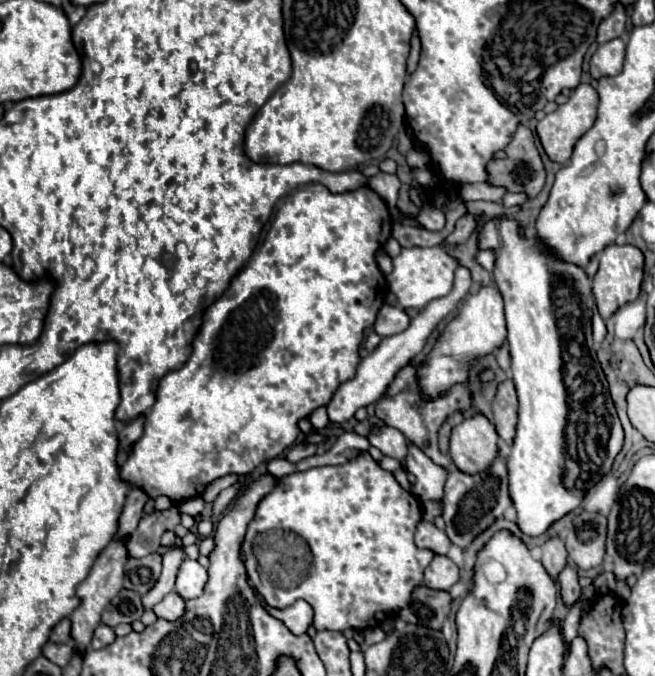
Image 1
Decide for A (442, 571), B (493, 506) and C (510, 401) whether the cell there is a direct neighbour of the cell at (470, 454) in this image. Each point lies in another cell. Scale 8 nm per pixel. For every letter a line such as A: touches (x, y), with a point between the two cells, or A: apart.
A: apart
B: touches (480, 472)
C: touches (497, 432)

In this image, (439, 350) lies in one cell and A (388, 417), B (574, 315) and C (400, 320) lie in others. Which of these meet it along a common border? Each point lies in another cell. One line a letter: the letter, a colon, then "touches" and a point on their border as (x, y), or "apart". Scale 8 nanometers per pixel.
A: touches (422, 386)
B: touches (503, 311)
C: apart

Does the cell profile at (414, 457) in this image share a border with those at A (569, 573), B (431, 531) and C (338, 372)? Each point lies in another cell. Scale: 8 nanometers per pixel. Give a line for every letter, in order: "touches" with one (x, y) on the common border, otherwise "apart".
A: apart
B: apart
C: apart

